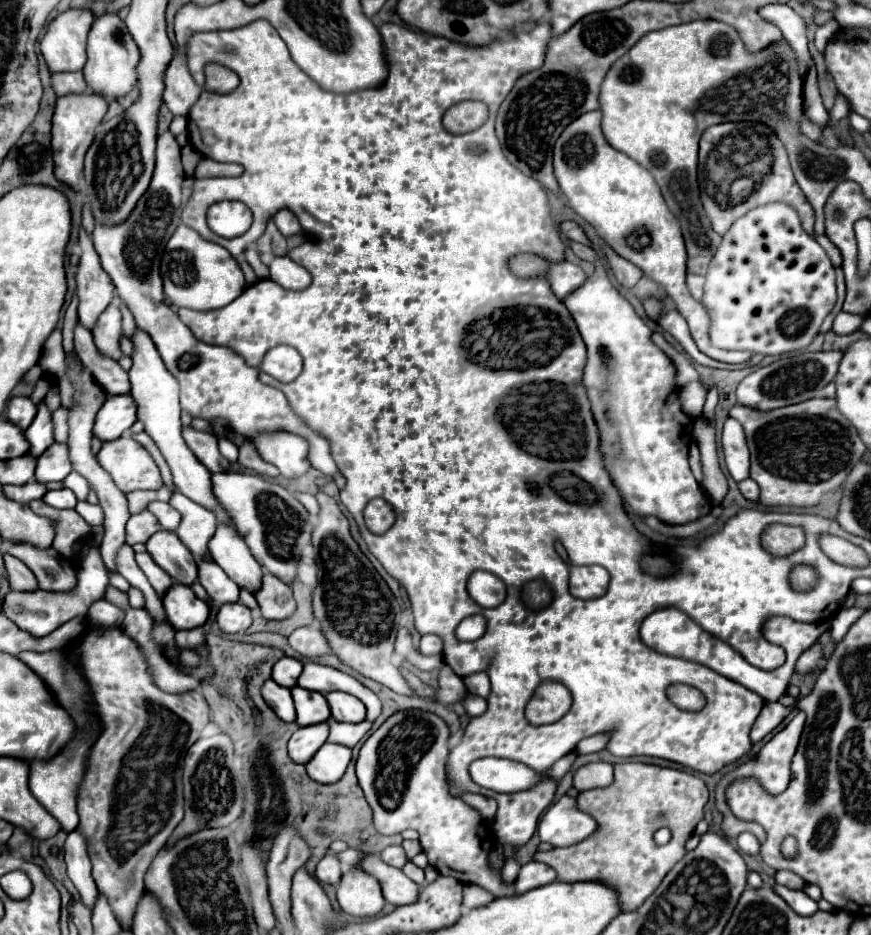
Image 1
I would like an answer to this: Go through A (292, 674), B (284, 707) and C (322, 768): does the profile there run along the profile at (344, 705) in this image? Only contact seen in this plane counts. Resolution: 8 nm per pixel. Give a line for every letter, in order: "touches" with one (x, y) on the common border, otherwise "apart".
A: apart
B: apart
C: apart

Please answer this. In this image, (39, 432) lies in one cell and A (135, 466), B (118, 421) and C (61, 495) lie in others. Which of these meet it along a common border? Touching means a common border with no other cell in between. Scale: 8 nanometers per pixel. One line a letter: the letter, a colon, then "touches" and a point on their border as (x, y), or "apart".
A: apart
B: apart
C: apart

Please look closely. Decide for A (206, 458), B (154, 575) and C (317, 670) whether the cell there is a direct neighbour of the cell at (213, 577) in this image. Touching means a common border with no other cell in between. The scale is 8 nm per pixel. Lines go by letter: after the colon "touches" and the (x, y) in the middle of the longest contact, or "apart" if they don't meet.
A: apart
B: apart
C: apart

